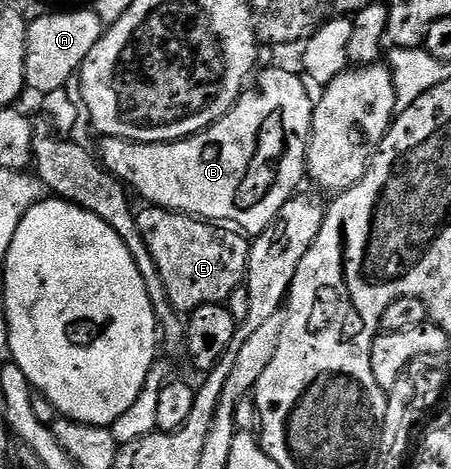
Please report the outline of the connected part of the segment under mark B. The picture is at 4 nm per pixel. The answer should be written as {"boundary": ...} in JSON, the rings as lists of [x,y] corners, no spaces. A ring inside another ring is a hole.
{"boundary":[[[283,67],[261,71],[259,80],[258,75],[254,80],[255,87],[254,83],[248,86],[227,113],[207,130],[173,143],[134,143],[131,139],[107,137],[97,147],[98,158],[136,196],[147,199],[143,201],[148,204],[208,221],[222,221],[251,237],[261,234],[278,219],[281,209],[300,190],[299,182],[305,179],[307,142],[315,112],[313,95],[307,92],[305,79],[303,84],[301,76]]]}

